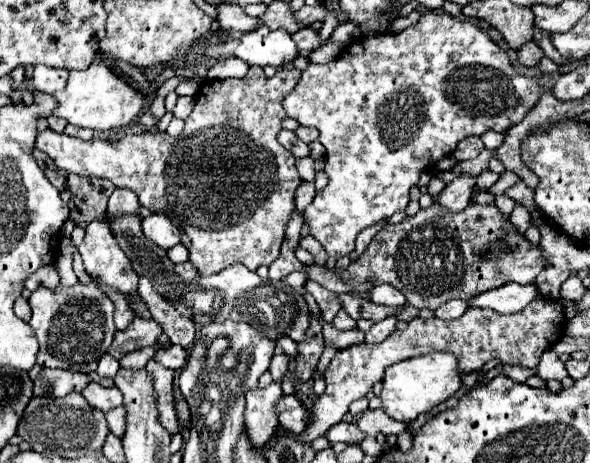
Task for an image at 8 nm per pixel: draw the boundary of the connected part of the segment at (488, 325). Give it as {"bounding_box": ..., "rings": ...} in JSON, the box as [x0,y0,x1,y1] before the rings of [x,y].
{"bounding_box":[294,300,566,442],"rings":[[[532,300],[524,310],[516,314],[498,314],[490,308],[468,308],[460,318],[456,320],[422,320],[416,318],[408,324],[404,332],[396,330],[392,332],[384,342],[380,344],[356,344],[344,350],[338,350],[334,360],[324,372],[326,390],[322,396],[314,398],[308,412],[312,412],[312,426],[308,426],[308,432],[294,434],[296,440],[312,442],[318,436],[324,436],[328,428],[338,424],[344,414],[348,412],[348,406],[366,396],[376,382],[384,378],[384,370],[400,360],[408,360],[414,356],[428,354],[432,350],[448,350],[458,358],[458,366],[462,374],[480,370],[488,360],[502,360],[504,364],[518,364],[526,368],[536,368],[540,362],[540,356],[544,350],[552,348],[558,338],[562,336],[566,326],[566,318],[562,312],[560,302],[556,300]]]}

